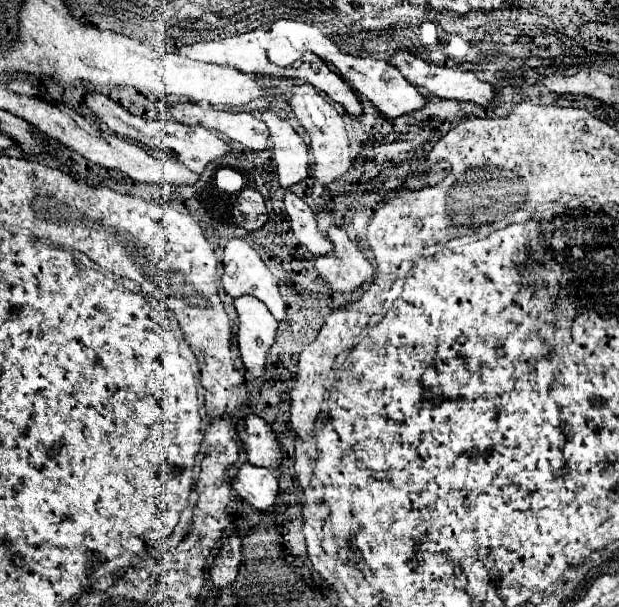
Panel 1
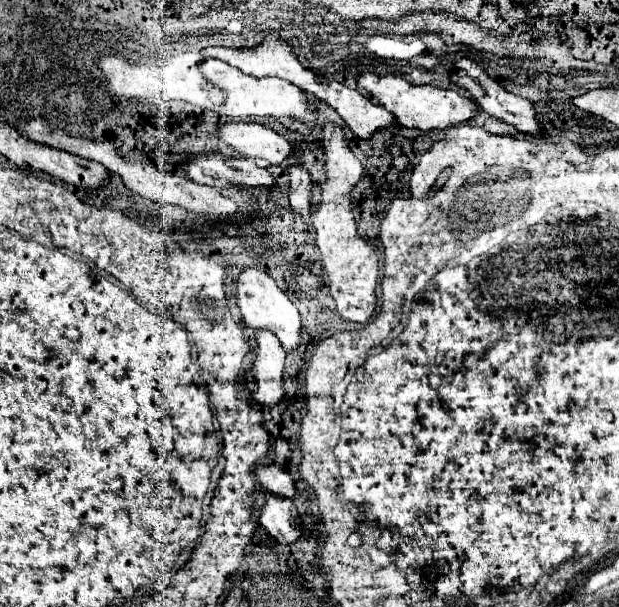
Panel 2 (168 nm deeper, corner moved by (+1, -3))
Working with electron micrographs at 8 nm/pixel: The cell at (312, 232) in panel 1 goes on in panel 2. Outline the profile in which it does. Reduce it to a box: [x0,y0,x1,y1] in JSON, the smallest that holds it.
[290,166,310,220]

